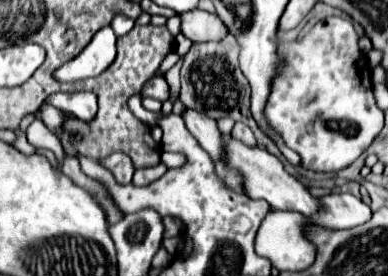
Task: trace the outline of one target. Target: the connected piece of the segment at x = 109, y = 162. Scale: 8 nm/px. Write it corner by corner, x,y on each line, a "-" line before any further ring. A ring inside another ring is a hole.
111,153
111,155
103,157
103,159
99,159
97,163
101,163
103,167
107,167
115,175
117,183
121,183
121,185
131,183
135,167
133,167
131,159
125,153

